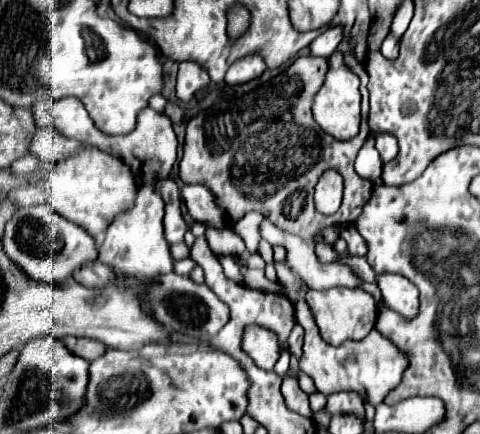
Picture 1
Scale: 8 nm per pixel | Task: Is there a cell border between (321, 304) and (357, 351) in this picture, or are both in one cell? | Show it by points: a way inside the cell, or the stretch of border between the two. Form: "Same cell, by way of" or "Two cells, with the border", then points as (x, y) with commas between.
Two cells, with the border (303, 298), (313, 312), (322, 338), (328, 344), (338, 347), (348, 340), (362, 340), (362, 338), (368, 336), (375, 329)

